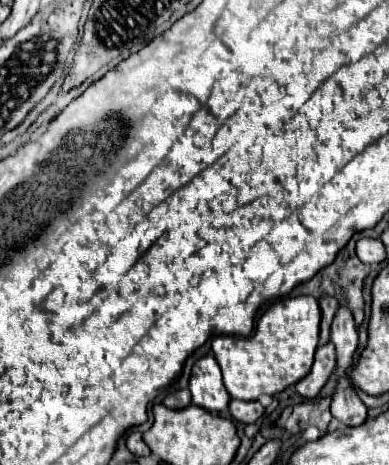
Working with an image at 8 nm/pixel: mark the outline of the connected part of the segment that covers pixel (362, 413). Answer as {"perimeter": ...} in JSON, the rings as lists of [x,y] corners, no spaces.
{"perimeter":[[[351,383],[345,389],[335,387],[333,401],[331,401],[331,415],[339,419],[343,425],[361,425],[365,421],[367,407],[357,397],[355,387]]]}

